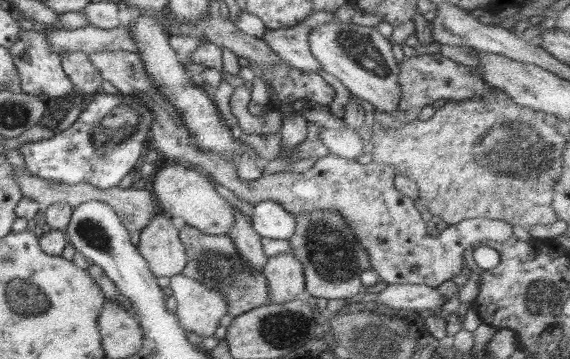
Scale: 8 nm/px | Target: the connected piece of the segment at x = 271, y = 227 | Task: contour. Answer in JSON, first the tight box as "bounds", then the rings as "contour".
{"bounds":[250,201,296,239],"contour":[[[272,201],[255,204],[250,222],[261,237],[271,239],[289,239],[296,224],[292,213]]]}

